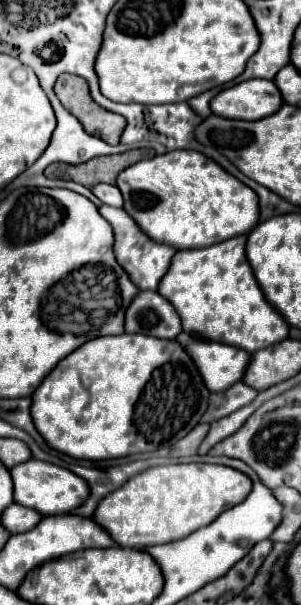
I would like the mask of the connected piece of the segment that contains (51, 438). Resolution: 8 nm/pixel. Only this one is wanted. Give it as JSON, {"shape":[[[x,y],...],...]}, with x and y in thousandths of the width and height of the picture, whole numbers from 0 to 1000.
{"shape":[[[395,552],[282,565],[130,635],[103,688],[163,740],[256,760],[362,760],[561,740],[661,701],[694,645],[581,562]]]}

